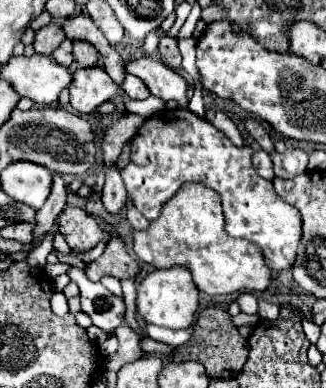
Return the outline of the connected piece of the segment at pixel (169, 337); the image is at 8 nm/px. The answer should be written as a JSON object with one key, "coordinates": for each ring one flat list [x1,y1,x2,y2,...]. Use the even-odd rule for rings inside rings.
{"coordinates":[[148,325,148,335,152,339,156,339,156,341,162,341,162,343,178,347,178,345,186,343,194,335,194,325,186,327,186,329,178,329,178,331,170,331,170,329,162,329,162,327,156,327,156,325]]}

